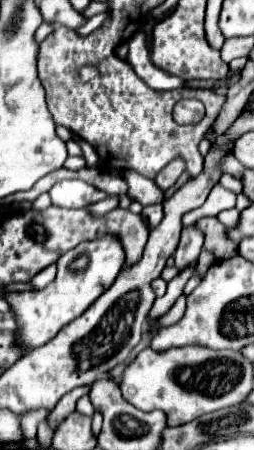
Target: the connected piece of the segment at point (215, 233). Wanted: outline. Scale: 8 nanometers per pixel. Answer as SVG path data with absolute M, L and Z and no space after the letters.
M203 217L195 223L195 227L203 231L205 249L213 251L217 259L229 259L237 253L237 245L225 237L225 227L217 221L217 217Z

